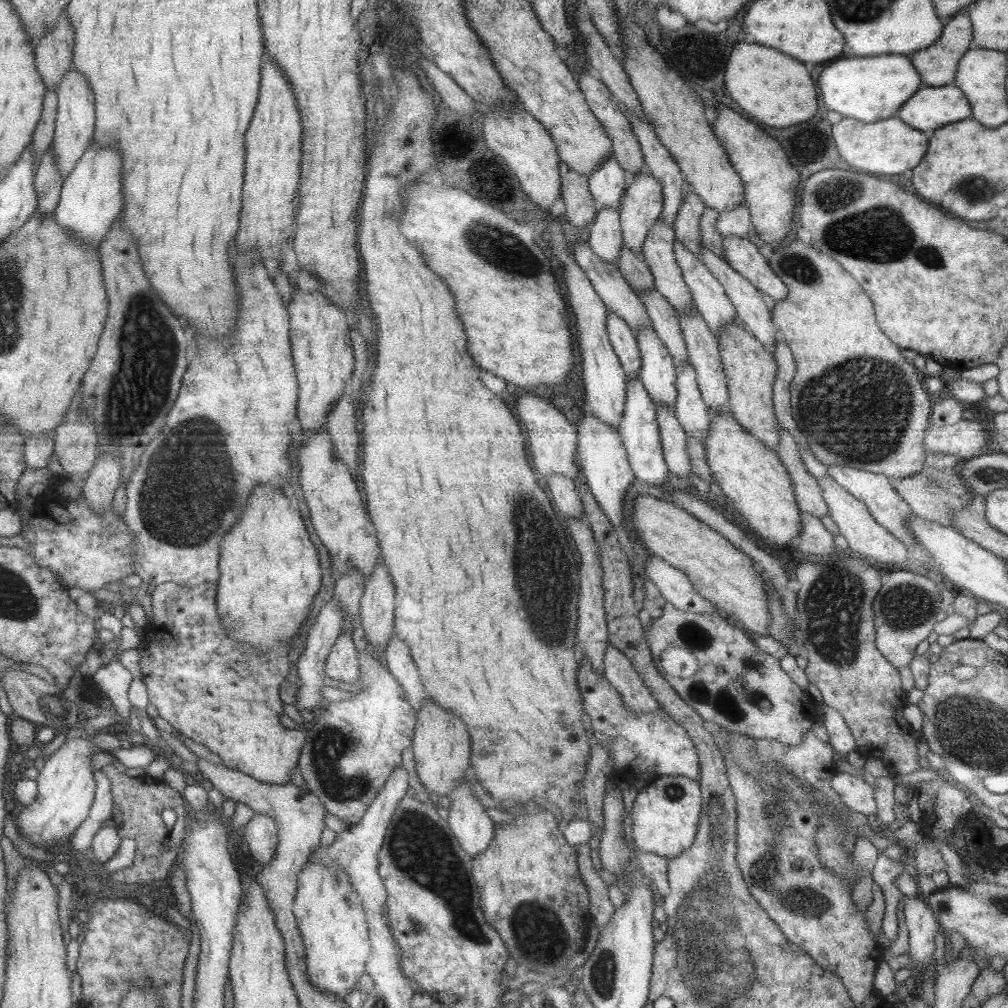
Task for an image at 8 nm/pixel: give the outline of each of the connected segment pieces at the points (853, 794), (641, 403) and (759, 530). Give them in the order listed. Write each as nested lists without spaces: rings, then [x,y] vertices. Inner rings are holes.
[[[836,772],[830,780],[830,785],[845,808],[866,816],[876,811],[872,786],[861,777],[853,776],[851,772]]]
[[[627,376],[625,389],[625,402],[623,403],[622,415],[616,428],[625,447],[628,463],[631,470],[641,482],[648,486],[665,488],[667,484],[668,469],[664,461],[662,446],[660,443],[659,429],[655,418],[654,402],[645,390],[639,377]]]
[[[724,409],[721,411],[710,412],[712,417],[709,421],[709,426],[707,429],[706,437],[702,438],[702,445],[705,451],[705,460],[707,461],[707,466],[709,467],[710,475],[712,476],[712,480],[716,482],[716,484],[720,487],[722,494],[725,496],[726,500],[729,503],[729,508],[731,510],[736,510],[743,519],[746,520],[747,526],[753,529],[755,535],[760,536],[765,540],[771,541],[776,546],[787,546],[791,540],[797,539],[797,536],[801,534],[801,520],[798,517],[800,509],[797,506],[794,494],[792,482],[790,481],[789,475],[785,470],[785,467],[781,464],[781,461],[778,459],[776,452],[765,446],[757,437],[752,434],[749,434],[744,427],[742,427],[733,417],[729,410]]]

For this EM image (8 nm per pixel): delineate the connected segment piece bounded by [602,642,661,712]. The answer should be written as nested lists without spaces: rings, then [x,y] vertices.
[[[609,642],[603,653],[602,675],[619,693],[623,704],[632,711],[651,712],[661,709],[641,677],[633,670],[629,658]]]

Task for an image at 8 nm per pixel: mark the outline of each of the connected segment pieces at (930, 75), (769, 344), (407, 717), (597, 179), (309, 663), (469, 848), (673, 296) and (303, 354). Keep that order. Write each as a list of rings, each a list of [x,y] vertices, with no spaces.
[[[965,12],[953,15],[943,23],[943,34],[925,50],[913,54],[911,62],[917,68],[923,86],[939,87],[953,84],[955,70],[961,56],[973,46],[972,24]]]
[[[703,245],[700,246],[699,259],[709,269],[709,272],[722,284],[725,296],[728,296],[728,299],[734,306],[736,316],[738,320],[741,320],[746,332],[749,332],[763,347],[772,352],[774,342],[780,336],[771,327],[773,323],[771,313],[769,307],[765,304],[765,300],[763,300],[763,293],[759,292],[740,274],[737,274],[720,256],[717,256]]]
[[[366,648],[357,656],[360,676],[358,682],[362,690],[353,692],[350,699],[329,703],[317,721],[307,725],[304,743],[296,764],[308,790],[318,798],[325,811],[349,825],[357,824],[361,820],[367,807],[383,788],[391,771],[397,765],[401,765],[401,750],[412,744],[416,725],[414,710],[405,700],[403,690],[395,684],[393,675],[387,671],[387,666],[386,668],[381,666],[370,654],[369,648]]]
[[[615,157],[603,159],[588,174],[588,190],[598,207],[617,209],[633,173],[621,168]]]
[[[331,601],[319,611],[319,614],[315,617],[314,625],[312,629],[307,633],[307,637],[304,640],[304,649],[300,652],[299,658],[297,658],[297,676],[298,687],[295,693],[296,701],[294,706],[296,710],[315,710],[318,708],[319,702],[321,702],[321,693],[319,690],[323,688],[323,674],[325,659],[329,654],[330,648],[333,646],[334,640],[340,634],[340,624],[342,623],[342,612],[337,607],[337,603]]]
[[[464,778],[447,794],[447,798],[451,800],[451,806],[446,823],[459,846],[473,858],[491,842],[495,823],[487,817],[485,808],[469,793]]]
[[[660,214],[647,231],[640,254],[652,274],[654,289],[667,299],[677,313],[682,313],[695,306],[677,266],[673,241],[674,230],[661,220]]]
[[[297,284],[288,299],[289,340],[292,361],[296,372],[298,399],[296,420],[302,428],[301,434],[318,430],[325,425],[327,413],[335,406],[346,389],[353,372],[351,328],[349,318],[339,310],[319,289],[301,291]]]

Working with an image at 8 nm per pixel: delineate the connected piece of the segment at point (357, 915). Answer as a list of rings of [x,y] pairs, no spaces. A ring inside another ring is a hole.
[[[334,862],[330,866],[305,863],[297,877],[292,913],[304,944],[305,972],[311,986],[344,998],[364,973],[370,956],[368,923],[346,874]]]

